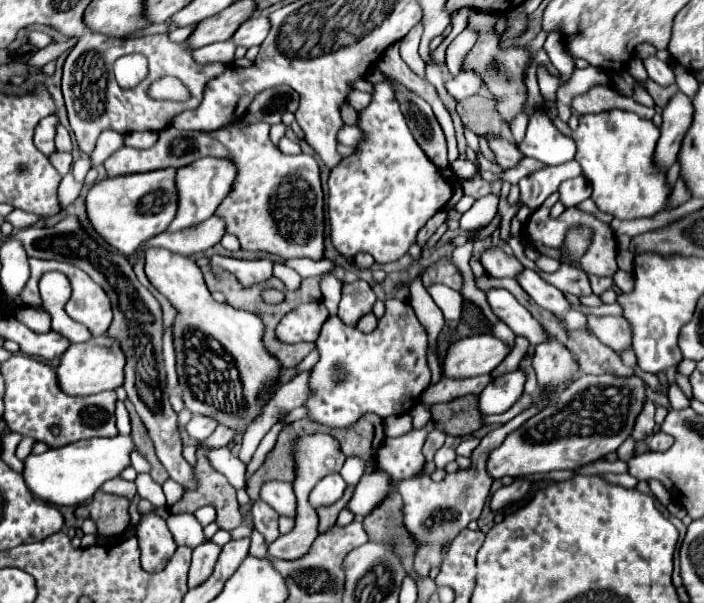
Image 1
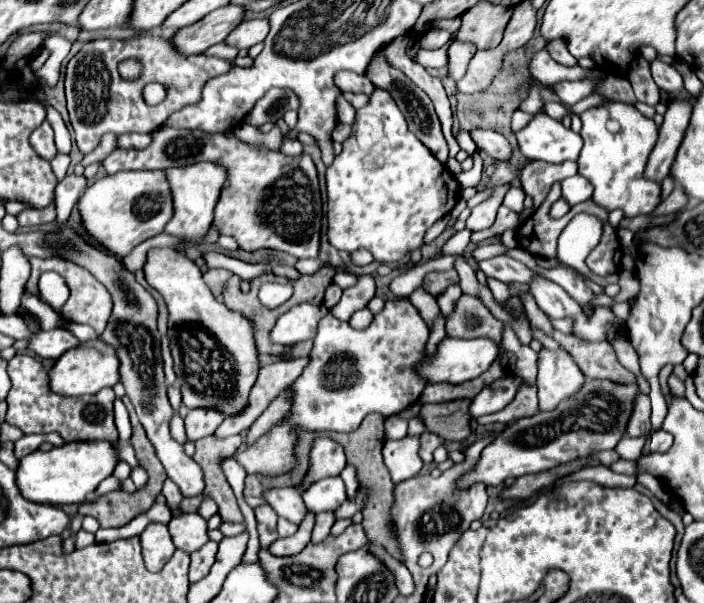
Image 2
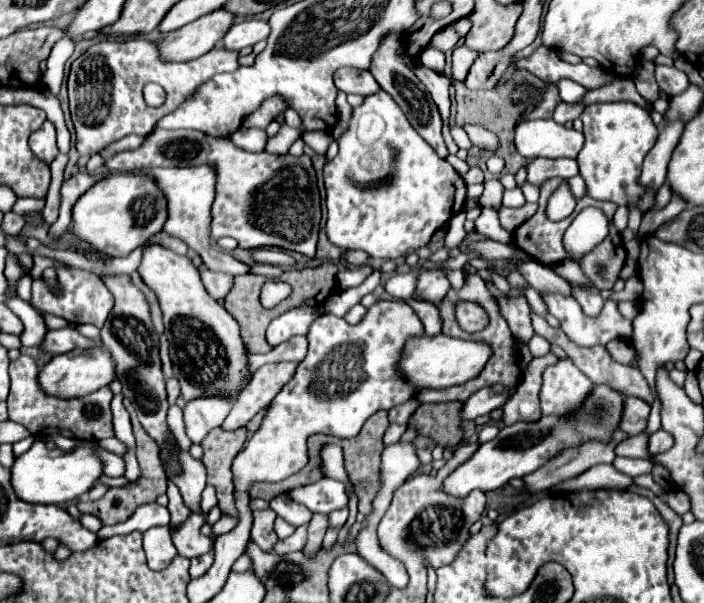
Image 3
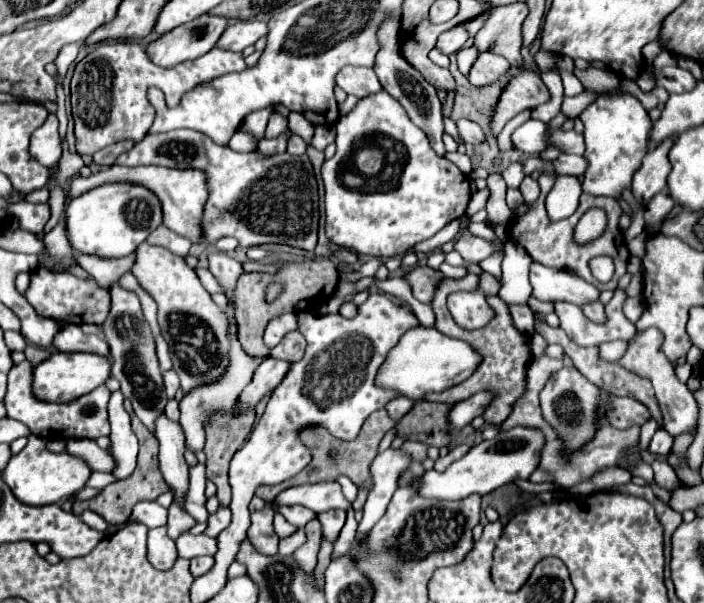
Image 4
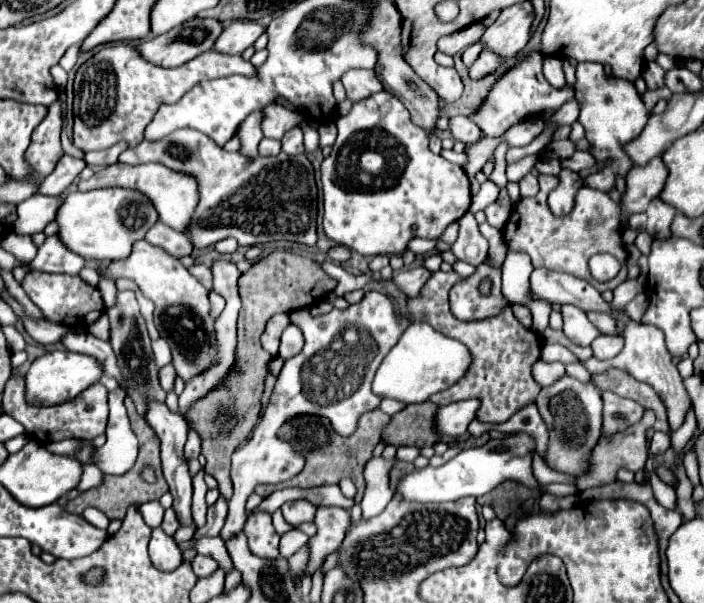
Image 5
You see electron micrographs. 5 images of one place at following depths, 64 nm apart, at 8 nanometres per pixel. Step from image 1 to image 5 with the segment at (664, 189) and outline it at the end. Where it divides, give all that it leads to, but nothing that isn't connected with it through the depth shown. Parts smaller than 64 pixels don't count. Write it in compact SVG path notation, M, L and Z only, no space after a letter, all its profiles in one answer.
M580 62L577 64L576 100L580 104L578 122L584 126L586 138L592 144L590 152L596 156L598 162L602 162L606 158L614 158L614 162L610 166L606 166L604 170L600 170L598 174L590 174L584 180L584 184L592 186L596 190L610 192L614 186L616 174L624 176L632 168L632 160L628 160L628 156L624 156L622 146L628 140L634 140L642 132L642 128L646 126L646 120L648 120L648 110L646 110L646 106L644 106L642 98L638 96L632 82L616 78L616 76L608 76L604 72L602 64L598 64L598 62Z

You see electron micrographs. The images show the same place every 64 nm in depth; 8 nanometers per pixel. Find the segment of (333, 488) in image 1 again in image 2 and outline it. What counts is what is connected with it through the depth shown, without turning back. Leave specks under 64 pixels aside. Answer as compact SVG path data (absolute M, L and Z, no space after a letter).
M340 476L336 478L322 478L314 482L310 488L300 492L306 508L310 512L334 512L338 506L346 502L344 482Z

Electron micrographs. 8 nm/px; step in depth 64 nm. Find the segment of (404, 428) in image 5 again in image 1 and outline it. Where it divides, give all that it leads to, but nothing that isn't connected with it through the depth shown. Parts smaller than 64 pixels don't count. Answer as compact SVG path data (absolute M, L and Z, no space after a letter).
M462 396L446 404L434 404L428 410L436 428L448 436L468 436L482 426L480 412L476 412L476 400L478 396Z

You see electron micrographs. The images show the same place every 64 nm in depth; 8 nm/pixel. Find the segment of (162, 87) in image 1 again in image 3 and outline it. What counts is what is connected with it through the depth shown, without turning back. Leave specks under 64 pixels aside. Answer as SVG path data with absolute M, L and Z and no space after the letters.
M153 84L145 85L143 88L143 96L148 105L159 107L164 103L166 94L160 85Z

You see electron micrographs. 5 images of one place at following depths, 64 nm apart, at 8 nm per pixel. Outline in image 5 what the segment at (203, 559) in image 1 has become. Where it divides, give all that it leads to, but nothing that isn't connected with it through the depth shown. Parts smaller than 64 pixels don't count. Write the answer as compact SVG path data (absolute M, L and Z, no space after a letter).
M196 556L194 560L192 560L192 568L194 568L194 574L198 576L198 578L206 578L206 576L210 576L210 574L214 574L216 570L218 570L218 564L216 564L216 560L212 560L210 556Z

